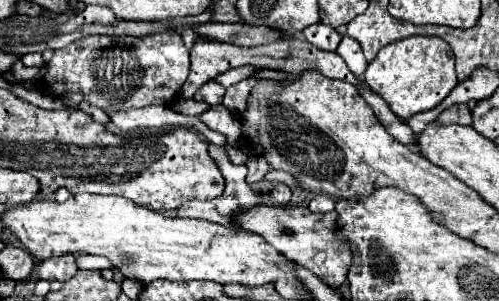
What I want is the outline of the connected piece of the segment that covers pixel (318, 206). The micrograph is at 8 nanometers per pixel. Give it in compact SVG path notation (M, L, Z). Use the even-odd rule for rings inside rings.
M319 194L310 201L308 208L314 213L326 213L330 212L331 209L333 209L333 205L335 205L335 201L333 201L331 197Z

